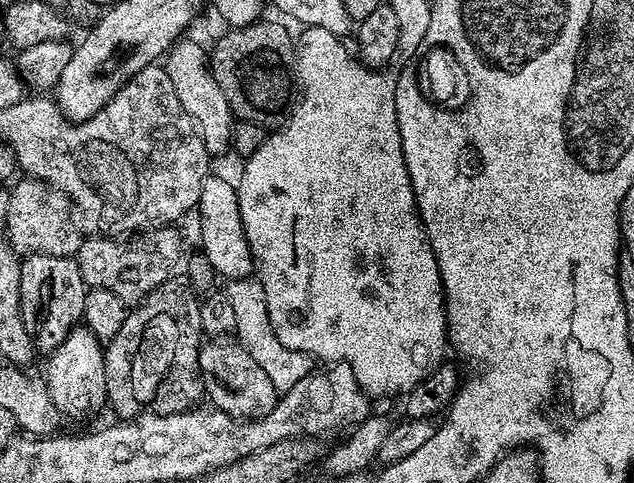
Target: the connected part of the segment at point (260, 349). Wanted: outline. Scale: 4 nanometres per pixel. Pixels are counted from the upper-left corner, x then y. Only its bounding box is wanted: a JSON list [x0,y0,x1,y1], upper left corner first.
[225,276,313,395]

